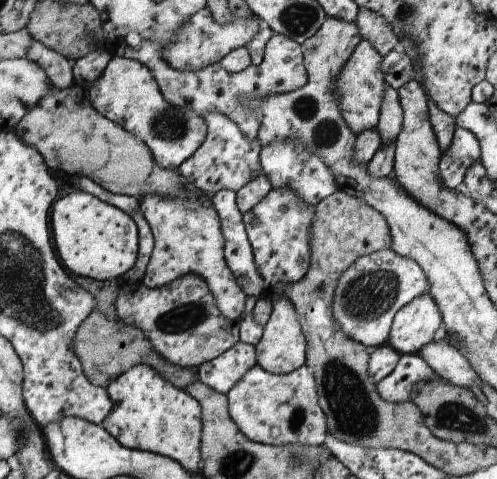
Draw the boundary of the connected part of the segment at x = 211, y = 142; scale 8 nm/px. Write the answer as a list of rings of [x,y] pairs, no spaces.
[[[208,112],[205,122],[208,124],[208,137],[201,149],[178,170],[190,187],[208,198],[214,197],[222,190],[236,193],[244,184],[248,184],[263,172],[259,160],[260,140],[258,138],[248,140],[236,122],[232,122],[228,116],[218,112]]]

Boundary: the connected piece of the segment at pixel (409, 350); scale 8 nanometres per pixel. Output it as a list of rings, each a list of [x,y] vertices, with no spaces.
[[[422,294],[398,310],[387,345],[400,356],[419,354],[426,344],[433,342],[434,334],[442,322],[442,314],[432,296]]]

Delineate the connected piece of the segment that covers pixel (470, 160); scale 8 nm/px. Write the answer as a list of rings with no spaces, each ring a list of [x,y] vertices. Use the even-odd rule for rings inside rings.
[[[456,127],[450,148],[443,152],[439,174],[446,188],[455,190],[462,184],[466,170],[481,158],[481,147],[476,136],[465,128]]]

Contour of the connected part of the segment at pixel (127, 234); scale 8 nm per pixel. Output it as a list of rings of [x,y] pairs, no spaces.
[[[74,190],[60,198],[53,207],[52,228],[62,262],[78,277],[123,279],[138,258],[138,230],[131,216],[88,192]]]

